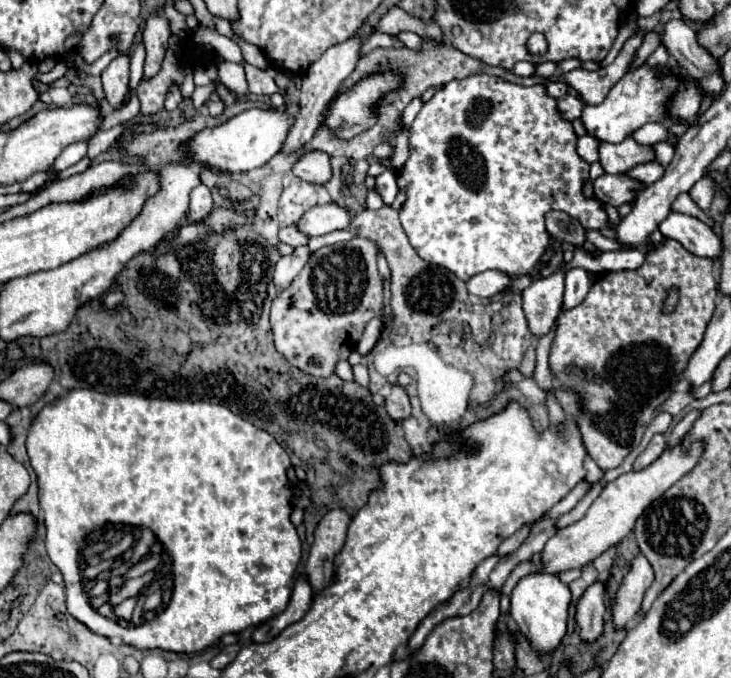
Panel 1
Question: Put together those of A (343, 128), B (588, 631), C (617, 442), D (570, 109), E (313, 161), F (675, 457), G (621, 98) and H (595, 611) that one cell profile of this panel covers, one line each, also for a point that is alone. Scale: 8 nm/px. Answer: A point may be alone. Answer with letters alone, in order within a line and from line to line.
A
B H
C
D
E
F
G

